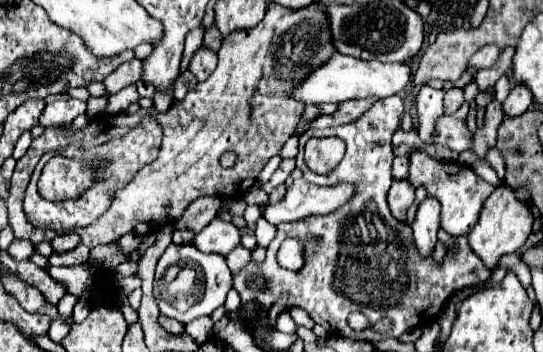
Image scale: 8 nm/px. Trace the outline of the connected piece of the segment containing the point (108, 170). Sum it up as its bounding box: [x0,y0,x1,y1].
[24,117,162,231]

